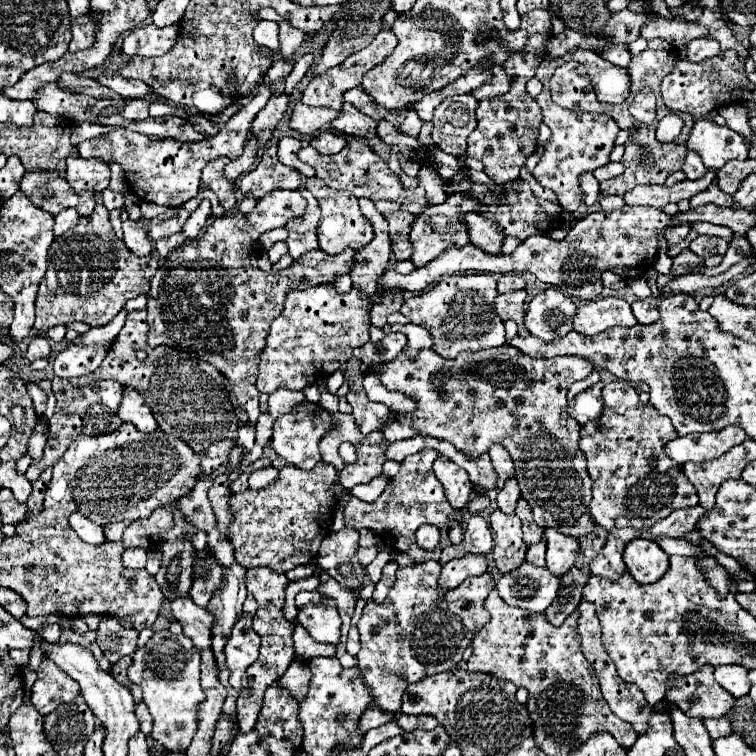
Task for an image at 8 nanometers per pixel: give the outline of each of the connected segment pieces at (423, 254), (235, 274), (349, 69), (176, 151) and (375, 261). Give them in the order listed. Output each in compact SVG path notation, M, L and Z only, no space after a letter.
M452 194L448 196L448 200L444 204L438 204L438 206L430 206L426 208L414 222L412 226L412 232L410 232L410 240L414 244L414 254L412 254L412 262L416 268L422 268L426 266L430 260L434 260L436 256L440 256L440 252L456 246L466 246L470 240L468 240L468 230L464 228L464 222L460 220L460 216L464 216L466 212L472 212L476 210L476 200L472 198L462 198L462 194Z
M276 190L262 198L256 208L250 214L242 214L234 210L232 214L226 214L222 218L214 218L212 224L206 228L202 238L188 240L176 250L172 250L160 266L170 268L158 268L156 276L150 282L148 292L148 344L150 346L172 346L178 350L188 352L194 358L200 358L212 366L216 366L230 382L232 392L236 394L240 406L244 412L248 412L250 420L256 422L260 416L258 410L258 390L256 390L256 376L258 376L258 364L260 364L260 352L266 346L266 336L270 330L270 322L278 318L284 310L284 306L276 306L276 300L286 298L286 290L282 286L268 284L268 274L262 272L256 266L258 256L262 254L260 248L260 234L286 226L290 218L296 218L304 214L306 200L298 190Z
M382 30L382 32L372 40L370 46L366 46L366 48L362 48L360 52L348 56L340 66L336 66L336 68L332 68L332 70L326 70L324 74L312 78L312 82L308 84L308 88L306 88L304 94L302 94L302 102L308 104L308 106L316 106L316 108L342 110L344 92L348 92L348 90L352 90L352 88L360 86L362 76L364 76L368 70L372 70L374 66L378 66L380 62L384 62L384 60L394 52L396 44L398 44L398 40L396 40L396 36L392 34L392 30Z
M264 82L260 86L260 92L254 96L254 102L248 102L244 108L240 108L240 112L236 112L228 120L226 128L222 128L220 134L204 138L194 144L180 144L176 140L150 140L148 136L132 132L128 128L116 128L106 136L78 144L78 150L82 158L96 156L102 160L118 162L126 174L128 184L132 186L132 192L144 202L154 202L160 206L182 206L184 202L188 202L198 194L200 172L210 160L222 154L226 154L230 160L236 160L242 154L250 124L256 118L256 114L266 106L270 96L272 96L270 84Z
M360 200L362 212L370 218L374 226L374 240L354 254L354 268L350 270L352 284L366 296L374 294L378 288L378 276L388 268L390 260L390 238L388 238L388 222L376 210L374 202Z

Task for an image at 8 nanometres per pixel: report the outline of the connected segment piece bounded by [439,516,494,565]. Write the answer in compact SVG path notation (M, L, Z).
M472 516L466 530L464 530L462 542L458 546L445 548L444 553L442 551L439 563L444 565L453 559L464 556L464 554L488 554L492 550L492 546L494 546L492 532L490 532L486 520L482 520L480 516Z

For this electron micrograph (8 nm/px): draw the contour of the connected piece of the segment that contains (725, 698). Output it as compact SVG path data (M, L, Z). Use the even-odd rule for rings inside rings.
M702 666L694 674L678 678L674 686L668 690L666 700L676 704L686 716L692 716L692 718L722 718L732 710L736 698L714 680L714 666Z

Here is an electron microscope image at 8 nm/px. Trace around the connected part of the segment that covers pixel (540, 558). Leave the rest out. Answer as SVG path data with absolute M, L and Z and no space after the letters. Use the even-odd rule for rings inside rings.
M542 536L542 540L540 540L538 544L532 544L532 546L528 548L526 560L532 562L532 564L536 564L536 566L544 566L544 564L546 564L546 562L544 562L544 554L546 554L546 540L544 540L544 536Z

